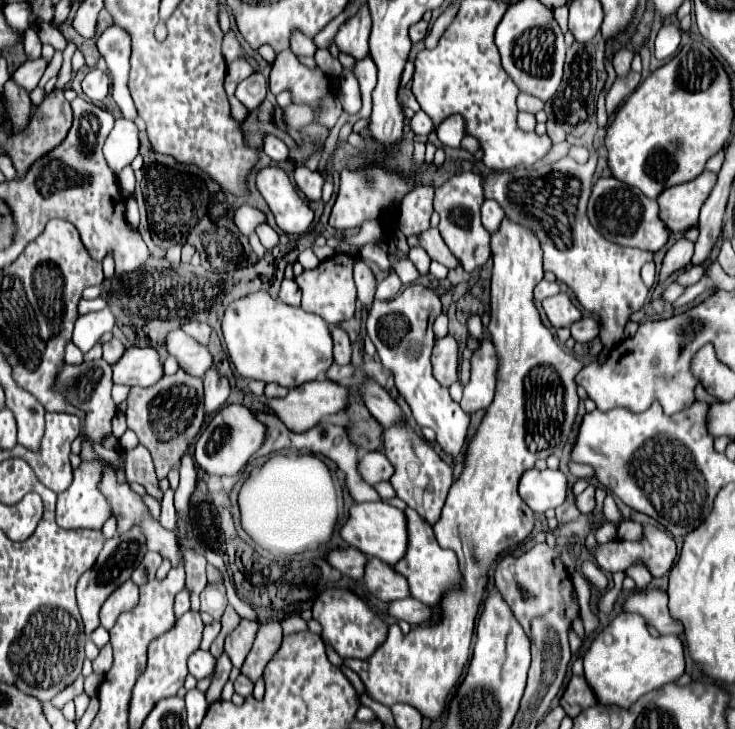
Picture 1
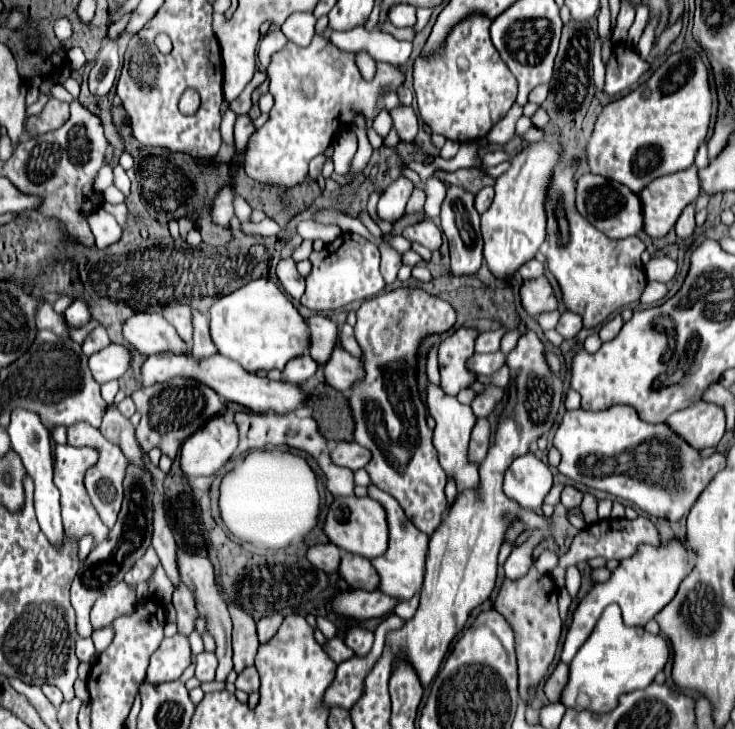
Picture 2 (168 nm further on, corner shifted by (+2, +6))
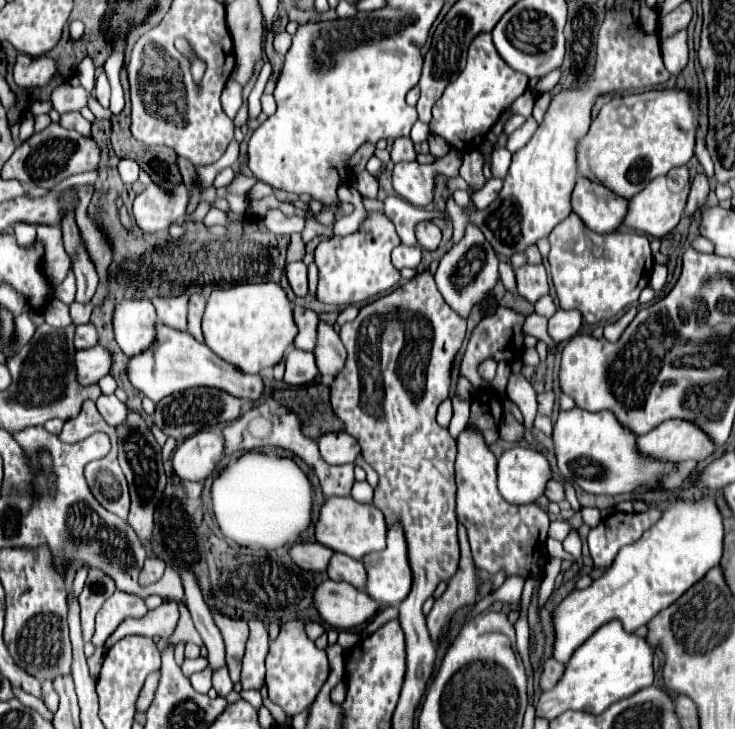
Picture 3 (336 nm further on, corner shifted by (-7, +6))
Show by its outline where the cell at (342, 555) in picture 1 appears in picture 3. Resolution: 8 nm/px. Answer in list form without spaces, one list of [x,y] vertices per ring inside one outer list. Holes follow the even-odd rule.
[[[294,543],[288,549],[288,555],[300,569],[326,571],[328,561],[334,555],[334,551],[320,543]]]

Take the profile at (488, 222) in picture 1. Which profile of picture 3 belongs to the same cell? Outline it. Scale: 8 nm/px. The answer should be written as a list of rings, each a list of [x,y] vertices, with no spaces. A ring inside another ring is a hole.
[[[494,177],[488,179],[482,189],[478,189],[478,191],[472,193],[472,203],[474,203],[474,207],[476,207],[476,209],[486,209],[486,207],[498,197],[500,189],[502,189],[502,181],[500,181],[500,179],[494,179]]]

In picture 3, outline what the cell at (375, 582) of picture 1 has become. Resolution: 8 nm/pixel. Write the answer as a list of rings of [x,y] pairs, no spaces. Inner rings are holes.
[[[334,553],[328,565],[328,577],[332,581],[346,581],[356,589],[364,589],[366,585],[366,569],[362,561],[346,557],[344,553]]]

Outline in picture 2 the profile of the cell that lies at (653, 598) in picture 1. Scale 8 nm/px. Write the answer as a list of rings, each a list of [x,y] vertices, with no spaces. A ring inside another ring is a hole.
[[[677,541],[663,543],[661,547],[641,545],[639,551],[631,559],[621,561],[621,565],[613,571],[613,575],[607,583],[595,585],[587,593],[587,597],[579,603],[579,607],[573,613],[571,627],[567,629],[567,639],[565,639],[565,645],[563,645],[561,661],[569,663],[575,657],[579,647],[585,643],[585,639],[591,635],[597,621],[601,619],[605,607],[611,605],[611,603],[617,603],[621,607],[625,625],[645,627],[655,617],[655,613],[659,613],[675,597],[675,593],[679,589],[679,583],[683,581],[683,577],[691,569],[689,565],[693,565],[693,555],[687,551],[685,545],[681,545]]]

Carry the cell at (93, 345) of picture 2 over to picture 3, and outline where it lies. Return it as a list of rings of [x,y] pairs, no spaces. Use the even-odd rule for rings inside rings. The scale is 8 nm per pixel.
[[[92,323],[76,327],[76,335],[74,335],[74,347],[76,349],[94,347],[96,341],[98,341],[98,333],[96,333],[96,327]]]

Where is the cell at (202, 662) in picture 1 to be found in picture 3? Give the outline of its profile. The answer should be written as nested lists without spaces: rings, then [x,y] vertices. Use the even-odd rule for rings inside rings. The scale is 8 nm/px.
[[[226,667],[214,671],[212,685],[214,685],[214,689],[218,691],[220,697],[226,697],[226,695],[232,691],[232,681],[230,681],[230,677],[228,677],[228,669],[226,669]]]

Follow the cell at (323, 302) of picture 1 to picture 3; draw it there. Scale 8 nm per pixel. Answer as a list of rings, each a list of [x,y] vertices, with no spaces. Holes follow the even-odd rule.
[[[368,211],[358,231],[350,235],[324,239],[314,251],[314,263],[318,267],[316,297],[322,303],[346,307],[390,291],[400,281],[398,269],[390,263],[390,253],[396,245],[400,245],[400,237],[396,235],[392,221],[382,211]]]

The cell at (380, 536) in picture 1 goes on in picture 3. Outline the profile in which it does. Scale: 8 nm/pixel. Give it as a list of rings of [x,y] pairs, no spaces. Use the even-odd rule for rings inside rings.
[[[328,497],[320,507],[320,517],[314,525],[314,537],[318,543],[336,553],[362,559],[368,553],[386,549],[386,521],[382,511],[372,503],[358,503],[352,497]]]

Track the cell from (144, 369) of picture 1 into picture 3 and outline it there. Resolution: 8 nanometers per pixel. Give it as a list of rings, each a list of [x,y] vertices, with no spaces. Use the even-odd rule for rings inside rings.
[[[96,345],[90,349],[78,351],[74,355],[74,365],[76,365],[76,373],[78,373],[78,383],[92,385],[92,383],[98,383],[100,377],[110,373],[112,357],[104,347]]]

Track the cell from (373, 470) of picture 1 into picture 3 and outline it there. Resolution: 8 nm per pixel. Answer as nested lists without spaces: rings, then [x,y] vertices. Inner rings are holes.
[[[344,431],[338,433],[326,433],[318,437],[318,449],[326,463],[330,465],[344,465],[354,463],[360,455],[360,445]]]

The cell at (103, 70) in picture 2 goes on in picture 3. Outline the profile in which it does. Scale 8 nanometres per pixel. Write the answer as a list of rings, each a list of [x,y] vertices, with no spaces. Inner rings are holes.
[[[106,73],[98,75],[96,79],[96,87],[94,87],[94,95],[98,99],[98,103],[102,107],[108,107],[108,99],[110,99],[110,85],[108,85],[108,79],[106,79]]]

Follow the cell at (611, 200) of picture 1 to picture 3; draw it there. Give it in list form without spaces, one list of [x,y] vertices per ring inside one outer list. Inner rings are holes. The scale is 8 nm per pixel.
[[[578,177],[570,203],[572,213],[576,213],[584,225],[596,233],[612,233],[618,229],[628,207],[626,199],[584,177]]]

